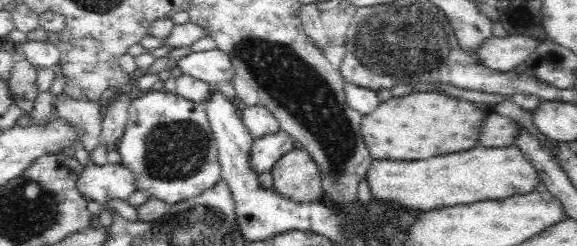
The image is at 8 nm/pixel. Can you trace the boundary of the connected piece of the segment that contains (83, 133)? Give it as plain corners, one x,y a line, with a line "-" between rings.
65,93
55,95
52,99
52,108
57,116
67,119
77,129
79,144
88,152
99,148
103,110
99,101
71,99

